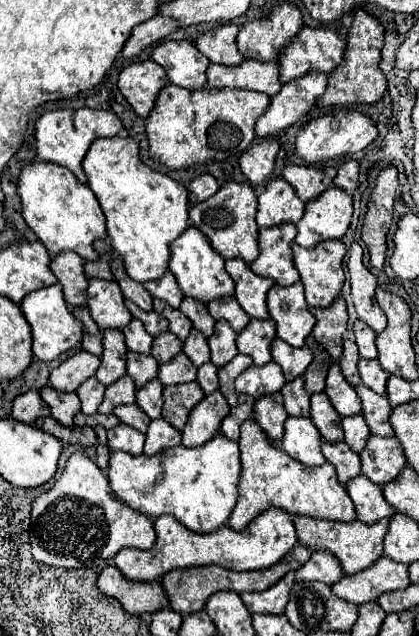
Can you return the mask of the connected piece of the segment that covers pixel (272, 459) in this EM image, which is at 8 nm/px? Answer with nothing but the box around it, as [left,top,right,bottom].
[229,421,357,531]

